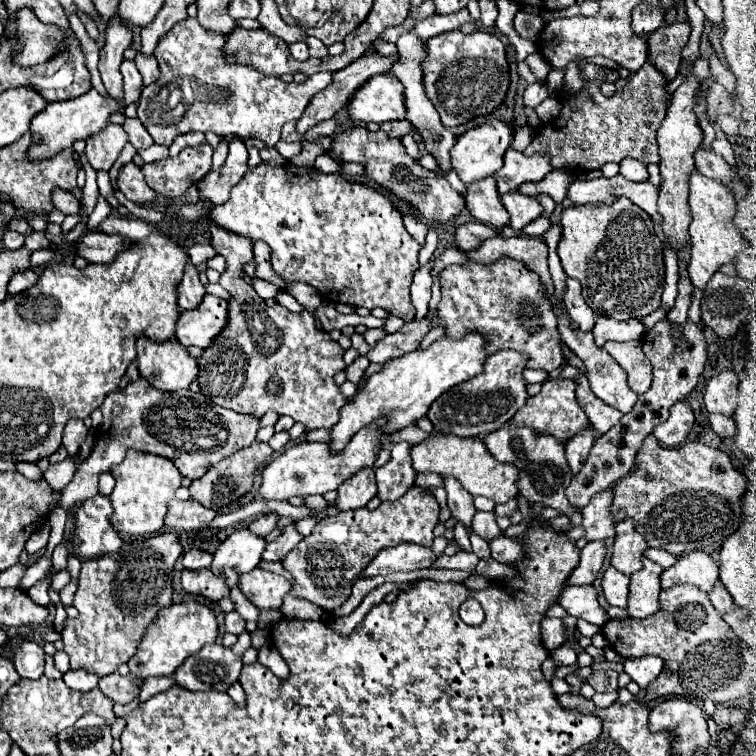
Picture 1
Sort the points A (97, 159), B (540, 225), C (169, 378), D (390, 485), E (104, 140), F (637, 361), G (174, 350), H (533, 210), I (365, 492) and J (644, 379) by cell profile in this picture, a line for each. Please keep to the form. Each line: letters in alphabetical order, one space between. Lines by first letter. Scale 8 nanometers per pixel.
A E
B
C G
D
F J
H
I

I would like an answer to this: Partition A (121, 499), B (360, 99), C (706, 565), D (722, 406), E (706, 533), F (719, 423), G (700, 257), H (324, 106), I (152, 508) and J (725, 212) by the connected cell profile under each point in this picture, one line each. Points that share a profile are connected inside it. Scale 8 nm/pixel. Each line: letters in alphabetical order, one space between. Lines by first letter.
A I
B
C
D
E
F
G J
H

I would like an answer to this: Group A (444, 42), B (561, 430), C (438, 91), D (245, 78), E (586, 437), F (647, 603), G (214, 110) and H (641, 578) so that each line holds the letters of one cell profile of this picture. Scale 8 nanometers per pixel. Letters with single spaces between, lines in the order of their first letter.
A C
B
D G
E
F H

